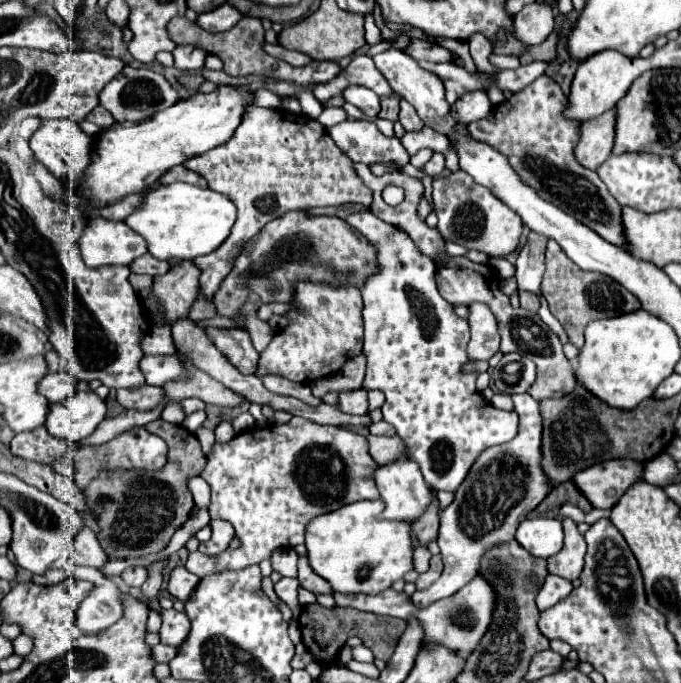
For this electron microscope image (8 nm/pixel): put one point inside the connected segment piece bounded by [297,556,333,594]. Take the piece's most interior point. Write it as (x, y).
(308, 579)

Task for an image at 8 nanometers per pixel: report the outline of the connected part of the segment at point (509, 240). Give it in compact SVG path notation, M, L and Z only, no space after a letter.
M463 170L433 180L433 210L439 220L437 230L445 240L485 252L487 256L511 254L517 248L523 232L521 218L509 206L497 200L489 188L479 186Z

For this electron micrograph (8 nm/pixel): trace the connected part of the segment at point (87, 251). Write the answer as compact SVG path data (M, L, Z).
M95 216L83 230L79 250L83 262L91 268L115 264L129 266L135 258L147 254L147 242L137 236L125 222L113 222Z

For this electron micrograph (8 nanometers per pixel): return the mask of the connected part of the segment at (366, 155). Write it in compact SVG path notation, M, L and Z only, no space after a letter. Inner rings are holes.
M347 119L328 129L327 133L353 162L363 162L367 166L385 162L405 166L409 162L409 154L401 142L383 135L371 121Z

